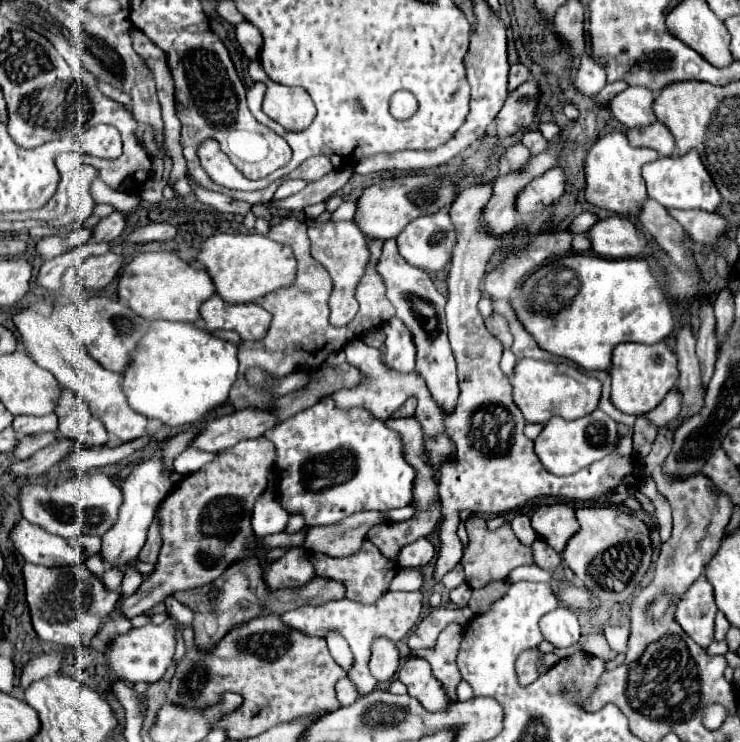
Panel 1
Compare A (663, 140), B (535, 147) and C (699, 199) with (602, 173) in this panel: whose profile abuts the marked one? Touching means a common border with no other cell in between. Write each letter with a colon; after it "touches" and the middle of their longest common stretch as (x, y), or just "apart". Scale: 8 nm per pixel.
A: touches (641, 146)
B: apart
C: touches (643, 177)

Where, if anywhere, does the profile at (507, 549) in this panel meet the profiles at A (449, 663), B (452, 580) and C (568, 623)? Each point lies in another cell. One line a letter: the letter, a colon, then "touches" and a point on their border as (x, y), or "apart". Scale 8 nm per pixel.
A: apart
B: touches (463, 572)
C: apart

